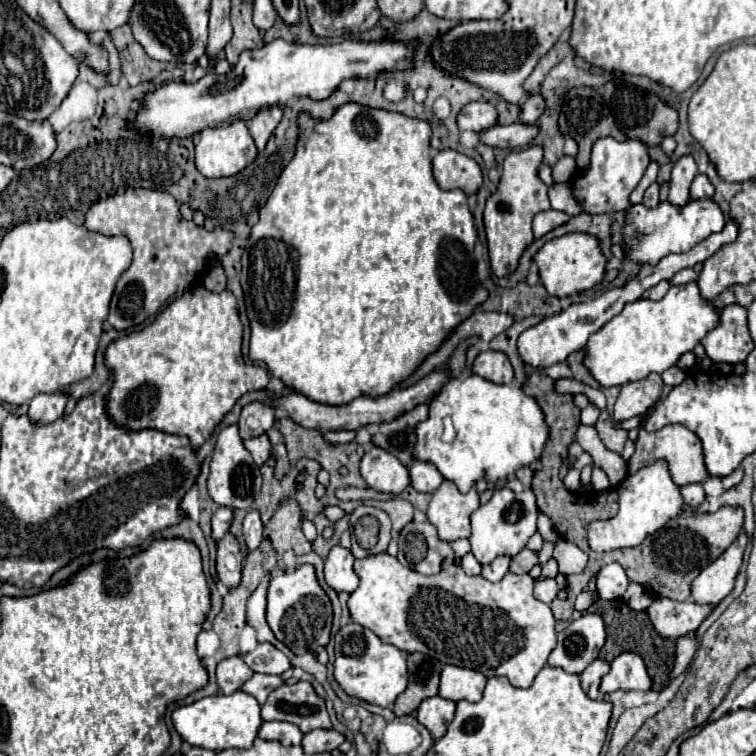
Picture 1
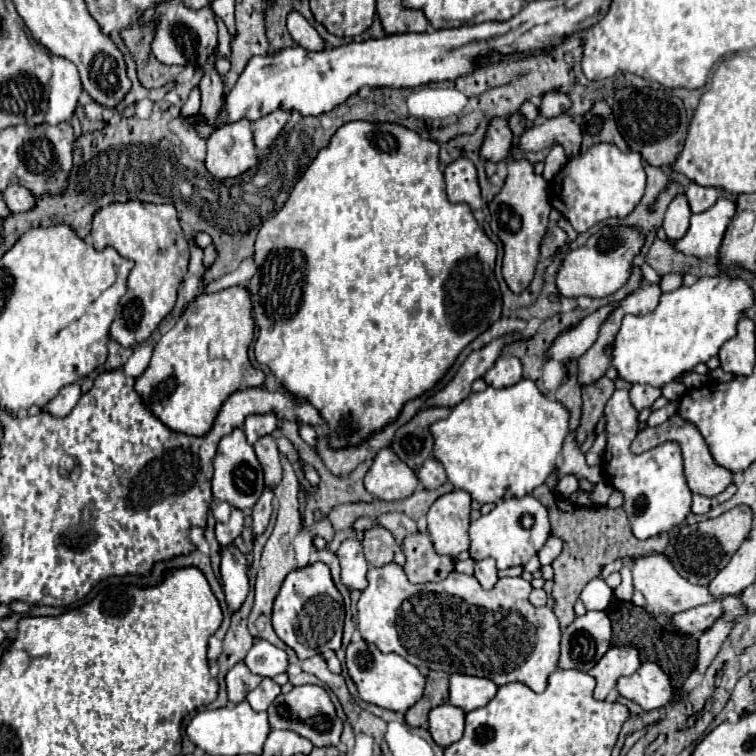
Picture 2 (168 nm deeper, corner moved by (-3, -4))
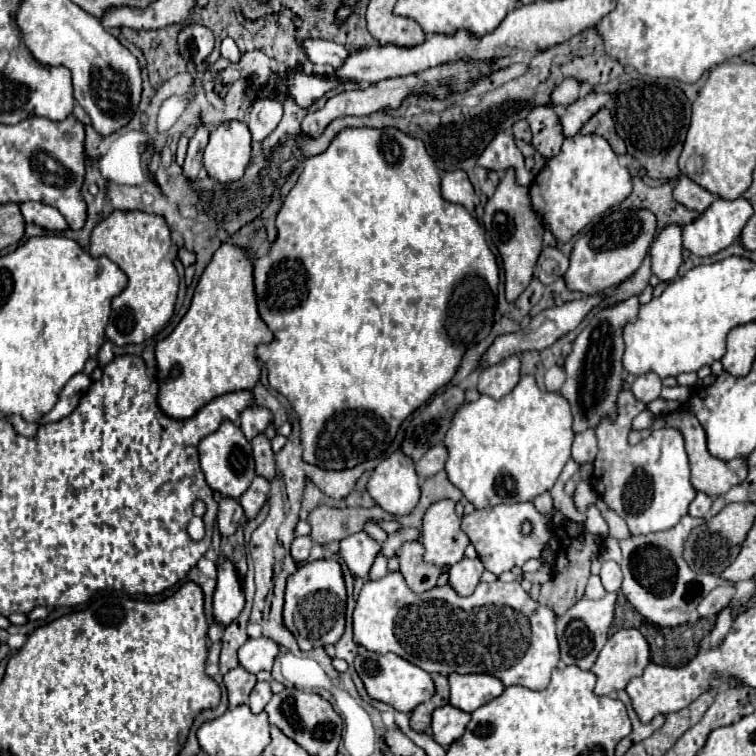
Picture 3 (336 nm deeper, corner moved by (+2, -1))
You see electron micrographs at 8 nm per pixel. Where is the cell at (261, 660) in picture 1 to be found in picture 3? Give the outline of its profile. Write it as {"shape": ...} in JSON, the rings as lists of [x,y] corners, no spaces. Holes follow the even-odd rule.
{"shape":[[[249,639],[241,649],[239,649],[239,663],[245,667],[249,673],[259,673],[259,671],[271,671],[275,657],[279,655],[279,647],[267,639]]]}

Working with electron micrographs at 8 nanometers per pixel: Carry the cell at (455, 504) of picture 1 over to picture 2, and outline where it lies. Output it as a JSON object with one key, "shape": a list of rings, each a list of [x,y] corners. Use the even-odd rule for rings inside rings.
{"shape":[[[454,490],[440,496],[428,510],[428,534],[434,550],[442,556],[456,558],[470,548],[470,494]]]}

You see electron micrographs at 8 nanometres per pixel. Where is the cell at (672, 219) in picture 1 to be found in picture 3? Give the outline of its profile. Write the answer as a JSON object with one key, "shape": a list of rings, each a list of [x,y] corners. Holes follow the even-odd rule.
{"shape":[[[717,197],[709,209],[705,209],[697,219],[693,219],[691,223],[687,223],[683,227],[683,247],[687,251],[691,251],[697,257],[711,257],[715,253],[719,253],[721,249],[729,247],[741,233],[743,225],[747,223],[747,219],[753,215],[753,207],[749,201],[745,201],[743,197],[739,199],[721,199]]]}

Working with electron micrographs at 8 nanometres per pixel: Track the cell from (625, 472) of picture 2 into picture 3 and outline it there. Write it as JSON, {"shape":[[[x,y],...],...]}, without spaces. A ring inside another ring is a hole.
{"shape":[[[621,389],[617,395],[617,415],[601,417],[599,425],[595,427],[599,453],[595,457],[591,483],[607,507],[625,519],[631,535],[643,535],[665,531],[677,525],[677,521],[687,515],[689,503],[697,491],[691,489],[687,453],[683,447],[683,437],[677,429],[657,429],[651,433],[651,437],[637,445],[627,443],[631,419],[643,411],[643,407],[635,409],[635,405],[643,403],[637,401],[631,391]]]}

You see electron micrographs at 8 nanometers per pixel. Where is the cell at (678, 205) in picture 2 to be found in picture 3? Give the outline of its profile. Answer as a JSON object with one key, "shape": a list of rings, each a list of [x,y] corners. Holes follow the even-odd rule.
{"shape":[[[669,223],[665,225],[665,229],[661,229],[661,233],[657,235],[657,239],[651,245],[651,263],[653,263],[653,273],[661,279],[661,281],[673,281],[677,275],[677,269],[681,265],[681,225],[677,223]]]}

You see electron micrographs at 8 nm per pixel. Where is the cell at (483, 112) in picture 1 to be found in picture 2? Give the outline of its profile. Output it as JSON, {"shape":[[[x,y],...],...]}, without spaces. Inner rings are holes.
{"shape":[[[494,118],[488,128],[486,140],[480,148],[480,156],[490,162],[500,162],[508,158],[510,148],[512,148],[512,132],[508,128],[508,122],[504,118]]]}

